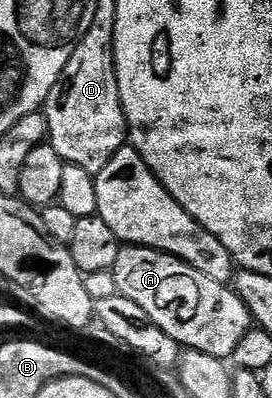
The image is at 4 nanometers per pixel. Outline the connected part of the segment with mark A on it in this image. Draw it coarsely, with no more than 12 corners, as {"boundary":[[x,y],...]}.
{"boundary":[[149,246],[114,261],[153,324],[234,355],[252,329],[230,285]]}

